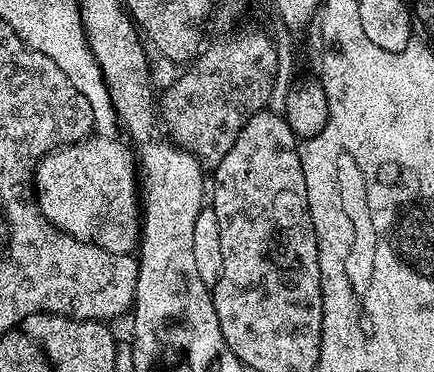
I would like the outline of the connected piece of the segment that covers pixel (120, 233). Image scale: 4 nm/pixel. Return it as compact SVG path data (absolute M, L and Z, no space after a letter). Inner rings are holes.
M93 134L43 156L34 169L34 195L41 214L58 230L127 256L137 251L140 242L142 200L138 195L138 161L133 149L121 140Z

